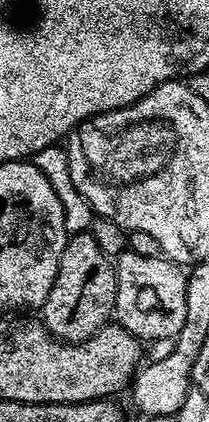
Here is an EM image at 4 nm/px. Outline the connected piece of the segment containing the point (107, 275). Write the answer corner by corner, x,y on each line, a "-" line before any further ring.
90,232
68,236
67,246
61,251
57,279
53,279
53,287
41,310
44,327
58,341
87,341
112,320
114,311
115,267
112,258
97,247

